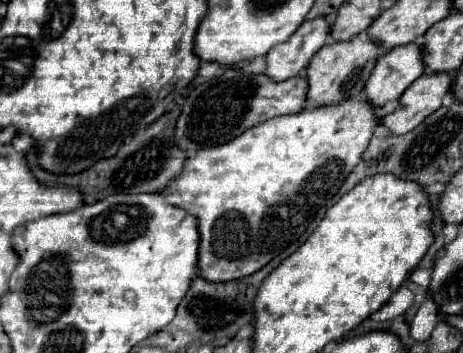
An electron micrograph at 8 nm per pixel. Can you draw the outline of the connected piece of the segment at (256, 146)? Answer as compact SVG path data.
M358 95L336 105L304 109L294 115L274 117L252 127L230 143L200 149L190 157L182 175L176 179L178 189L164 189L172 205L184 207L198 217L200 227L200 275L208 281L242 279L256 273L290 243L294 243L314 219L322 201L332 199L352 169L360 163L374 129L378 125L376 107Z

